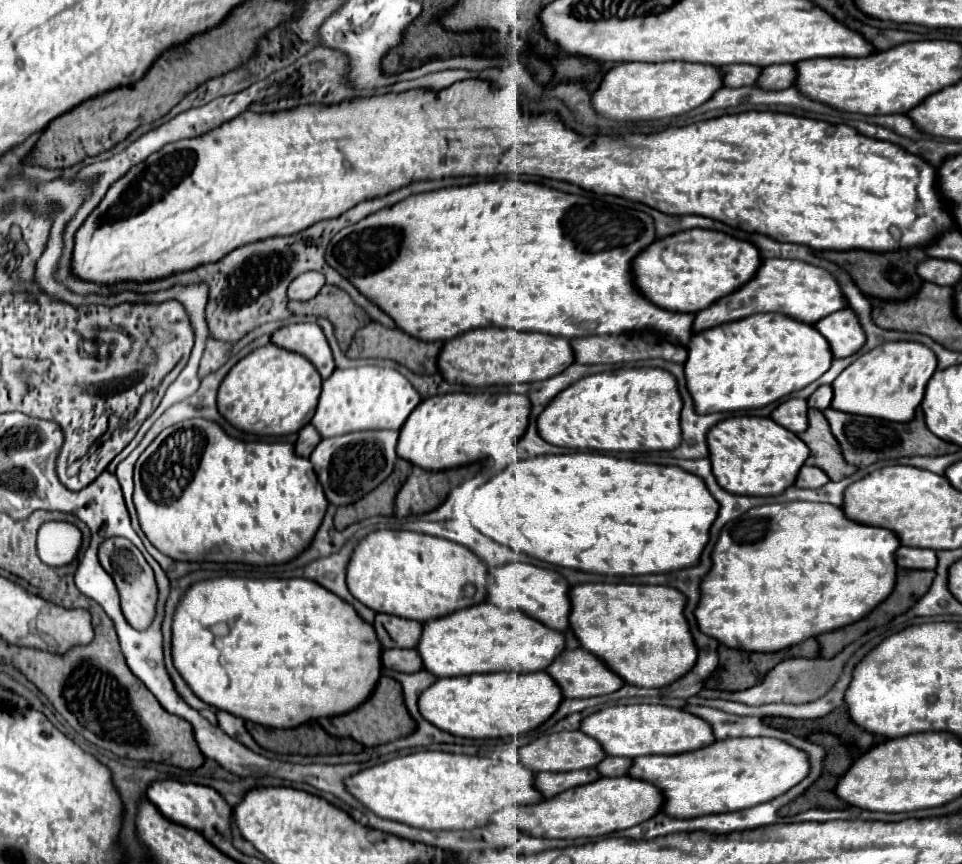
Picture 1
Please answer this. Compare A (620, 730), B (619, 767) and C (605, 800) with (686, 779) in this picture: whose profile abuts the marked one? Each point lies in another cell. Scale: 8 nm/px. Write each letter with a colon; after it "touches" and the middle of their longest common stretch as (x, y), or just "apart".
A: touches (674, 753)
B: touches (630, 767)
C: touches (653, 785)

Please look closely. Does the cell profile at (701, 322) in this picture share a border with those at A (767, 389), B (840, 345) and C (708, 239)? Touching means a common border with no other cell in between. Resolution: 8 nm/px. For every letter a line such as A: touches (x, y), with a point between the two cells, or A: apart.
A: touches (755, 314)
B: touches (829, 314)
C: touches (732, 291)

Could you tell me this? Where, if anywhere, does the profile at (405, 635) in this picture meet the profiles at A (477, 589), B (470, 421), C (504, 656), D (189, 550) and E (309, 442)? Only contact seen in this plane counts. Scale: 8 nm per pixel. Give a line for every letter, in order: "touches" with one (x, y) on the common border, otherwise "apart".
A: touches (400, 617)
B: apart
C: touches (420, 635)
D: apart
E: apart

